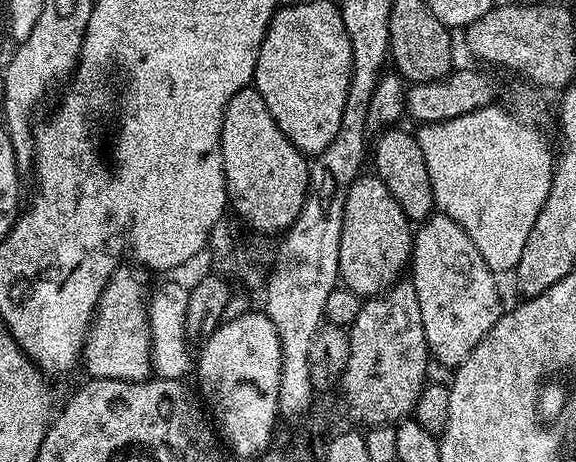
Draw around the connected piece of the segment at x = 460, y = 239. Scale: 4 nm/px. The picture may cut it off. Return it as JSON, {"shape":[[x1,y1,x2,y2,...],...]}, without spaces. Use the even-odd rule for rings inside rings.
{"shape":[[434,214,416,229,413,237,411,279,415,294,419,294,419,314,423,314,423,330,425,341,429,343,429,355,448,370,456,370,469,357,471,350,479,346,491,326,499,322,503,305,501,292,497,289,498,277,483,262,483,254,475,250,475,242,467,238,464,230,450,216]]}

